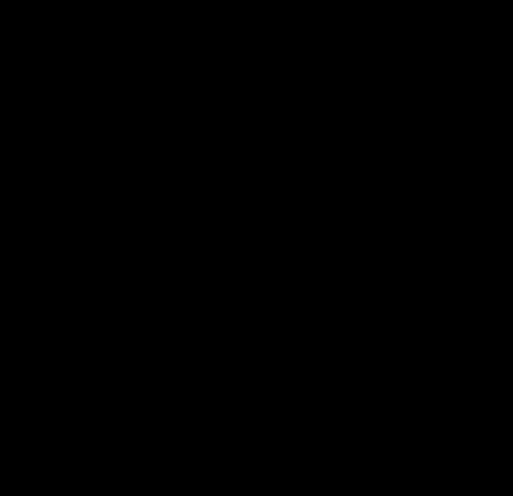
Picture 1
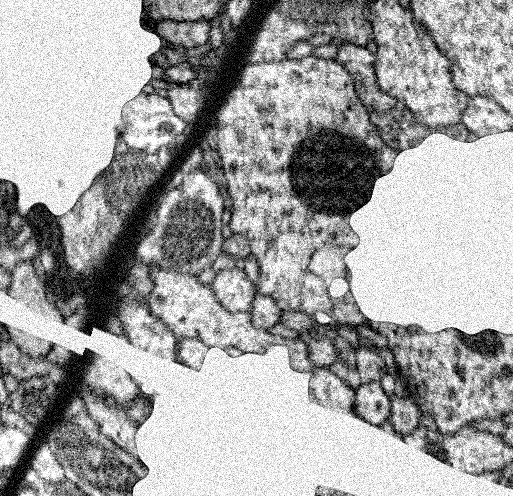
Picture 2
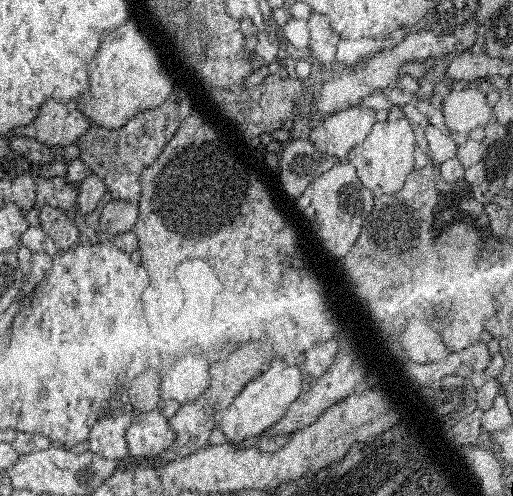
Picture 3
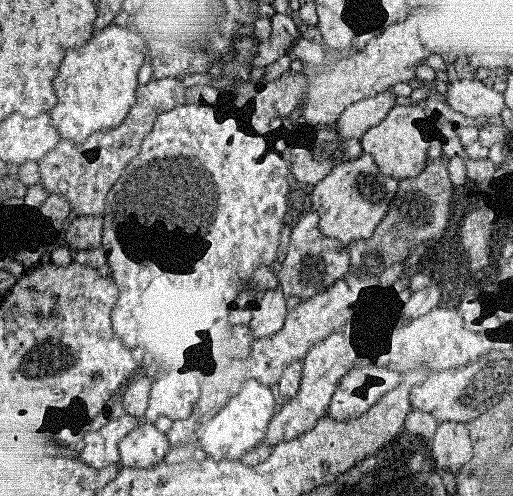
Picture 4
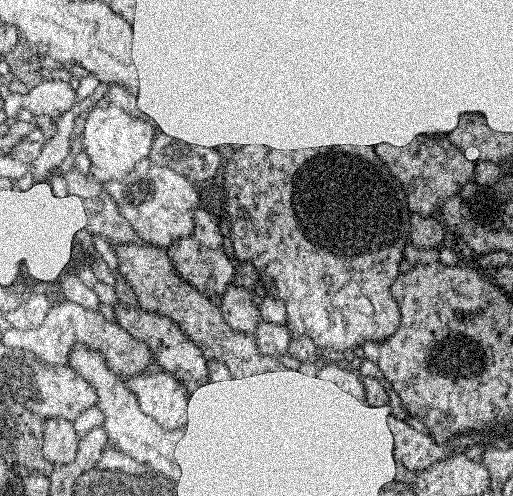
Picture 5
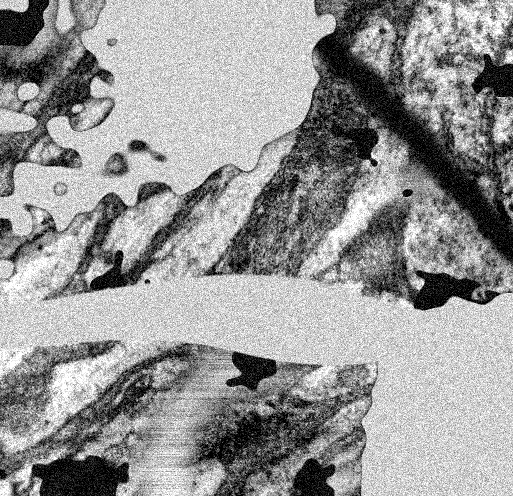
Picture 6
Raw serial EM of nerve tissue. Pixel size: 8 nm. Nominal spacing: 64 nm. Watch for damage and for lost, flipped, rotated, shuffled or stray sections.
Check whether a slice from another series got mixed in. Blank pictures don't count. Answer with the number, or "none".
6

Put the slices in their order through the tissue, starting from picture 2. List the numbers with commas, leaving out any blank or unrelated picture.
2, 3, 4, 5

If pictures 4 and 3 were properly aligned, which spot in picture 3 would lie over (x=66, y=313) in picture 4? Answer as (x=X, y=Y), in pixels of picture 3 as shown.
(x=102, y=297)

